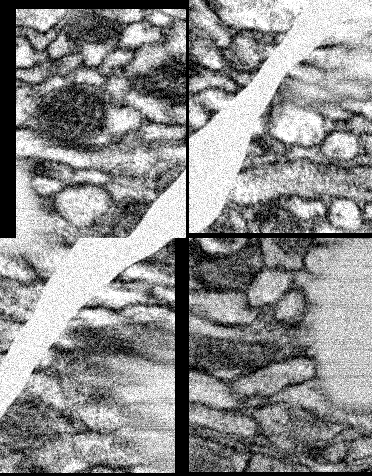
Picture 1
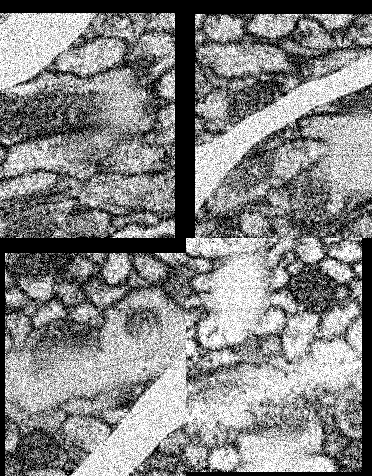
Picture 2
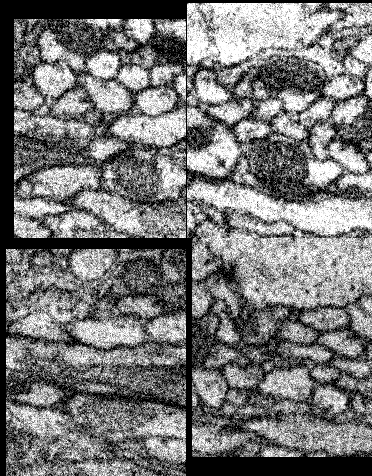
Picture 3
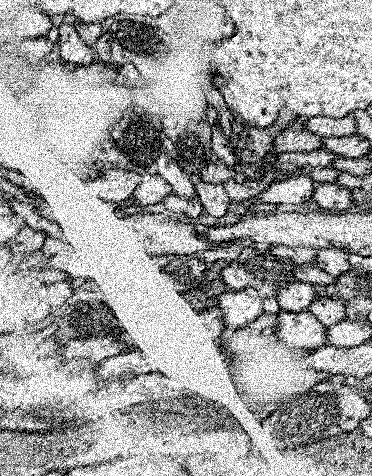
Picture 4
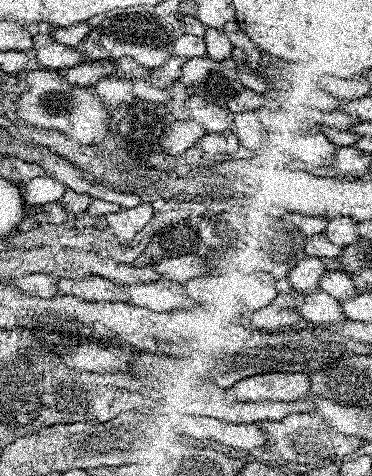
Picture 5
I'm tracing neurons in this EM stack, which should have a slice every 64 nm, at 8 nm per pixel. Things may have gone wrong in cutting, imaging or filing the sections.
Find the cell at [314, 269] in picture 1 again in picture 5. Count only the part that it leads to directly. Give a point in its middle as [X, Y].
[306, 278]

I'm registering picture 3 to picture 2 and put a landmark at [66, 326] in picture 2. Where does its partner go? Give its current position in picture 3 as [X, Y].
[265, 138]

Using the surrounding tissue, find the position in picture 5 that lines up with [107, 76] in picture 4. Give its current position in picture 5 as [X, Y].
[97, 73]

